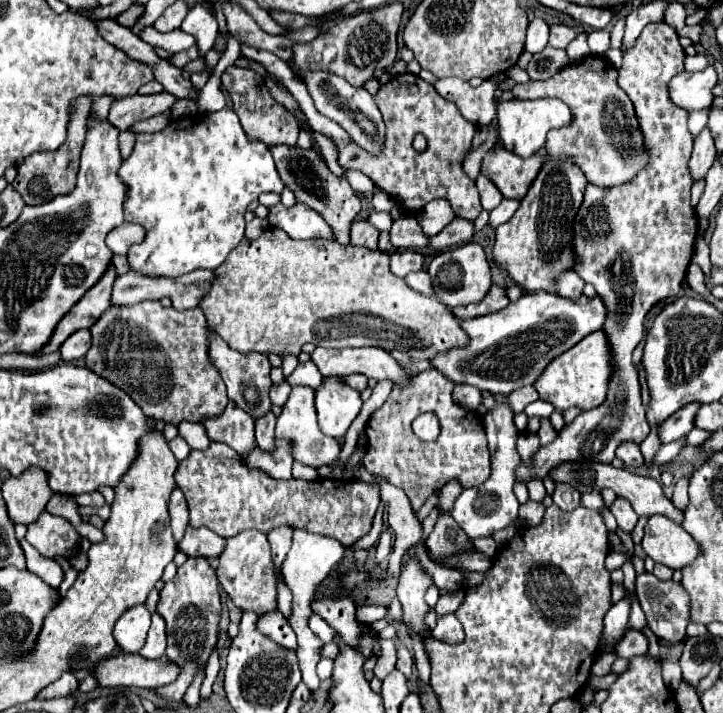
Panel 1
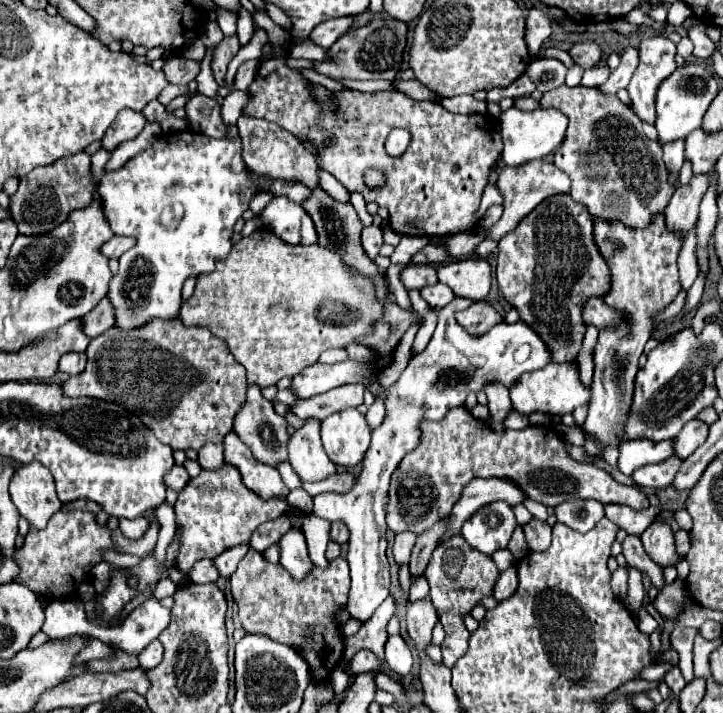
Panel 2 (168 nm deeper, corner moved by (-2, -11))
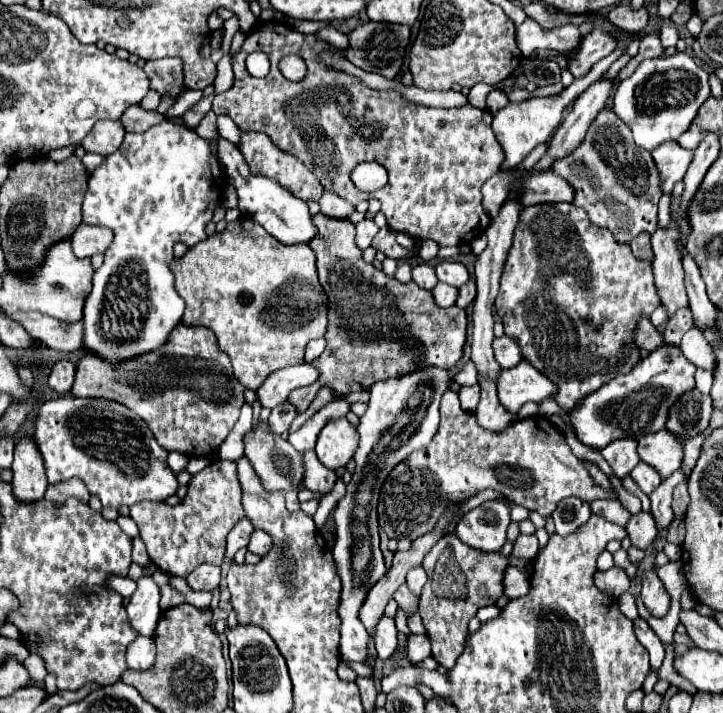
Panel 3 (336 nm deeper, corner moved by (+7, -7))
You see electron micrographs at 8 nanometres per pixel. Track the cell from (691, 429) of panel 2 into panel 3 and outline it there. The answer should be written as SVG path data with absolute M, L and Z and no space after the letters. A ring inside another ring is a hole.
M666 429L638 439L638 455L644 463L654 467L658 475L672 475L682 461L682 439L668 435Z

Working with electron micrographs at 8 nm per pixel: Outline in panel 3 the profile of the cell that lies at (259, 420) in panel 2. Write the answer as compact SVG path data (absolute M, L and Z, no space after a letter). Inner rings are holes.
M260 421L258 429L250 431L244 437L244 445L246 445L246 459L252 463L256 475L262 481L262 487L266 491L284 491L284 499L286 499L286 509L288 511L298 511L300 509L300 501L298 501L298 485L304 479L304 465L302 465L302 453L298 453L288 441L284 441L278 435L270 433L268 423Z

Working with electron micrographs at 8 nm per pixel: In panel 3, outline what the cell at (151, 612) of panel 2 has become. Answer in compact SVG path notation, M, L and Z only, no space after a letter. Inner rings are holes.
M142 577L126 607L130 623L140 635L146 635L146 637L154 635L154 627L160 619L158 601L160 601L158 585L154 583L152 577Z

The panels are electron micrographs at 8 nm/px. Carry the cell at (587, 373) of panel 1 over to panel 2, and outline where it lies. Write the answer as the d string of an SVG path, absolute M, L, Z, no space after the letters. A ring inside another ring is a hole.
M549 363L543 367L543 371L535 371L535 375L523 375L523 383L511 391L511 403L525 415L535 411L547 415L565 415L573 413L581 405L591 403L591 387L581 383L579 367L575 363Z

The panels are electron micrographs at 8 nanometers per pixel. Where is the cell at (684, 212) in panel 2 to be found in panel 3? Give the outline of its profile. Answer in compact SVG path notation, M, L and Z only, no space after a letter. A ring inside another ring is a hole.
M674 221L668 229L656 229L652 235L652 251L654 251L654 285L658 289L658 297L662 307L668 311L668 317L674 315L676 307L688 307L686 289L684 289L684 269L676 251L676 227Z

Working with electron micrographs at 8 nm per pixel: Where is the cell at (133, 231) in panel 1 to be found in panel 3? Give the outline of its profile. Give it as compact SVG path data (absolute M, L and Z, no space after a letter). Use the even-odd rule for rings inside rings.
M82 223L74 231L70 241L72 241L74 255L84 259L84 257L92 257L94 253L104 253L106 247L112 243L112 239L114 239L114 233L110 229Z

